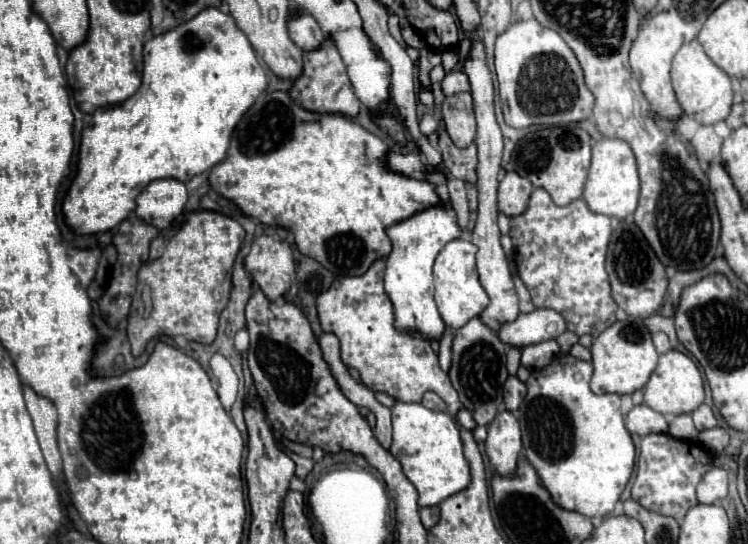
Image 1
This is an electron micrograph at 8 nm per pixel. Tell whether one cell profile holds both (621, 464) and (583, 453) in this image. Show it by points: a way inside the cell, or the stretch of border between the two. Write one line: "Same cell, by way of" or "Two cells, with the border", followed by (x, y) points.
Same cell, by way of (591, 461)

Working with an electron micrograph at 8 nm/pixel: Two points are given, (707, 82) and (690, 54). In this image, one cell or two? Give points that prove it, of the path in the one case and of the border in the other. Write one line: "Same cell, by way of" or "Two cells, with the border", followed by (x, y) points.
Same cell, by way of (693, 68)

